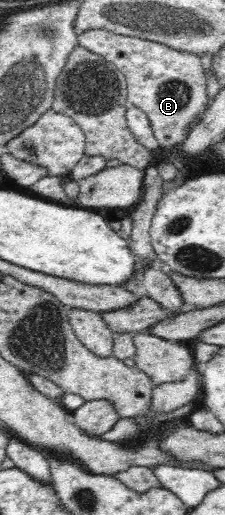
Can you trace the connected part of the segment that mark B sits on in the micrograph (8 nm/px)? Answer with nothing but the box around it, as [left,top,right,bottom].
[77,30,207,148]

